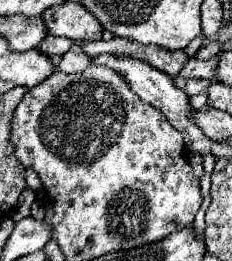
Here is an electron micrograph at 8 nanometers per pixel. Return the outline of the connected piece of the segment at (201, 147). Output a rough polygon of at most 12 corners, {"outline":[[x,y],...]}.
{"outline":[[94,57],[124,75],[144,103],[154,105],[202,157],[212,139],[192,123],[188,95],[148,63]]}

